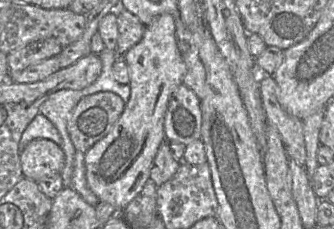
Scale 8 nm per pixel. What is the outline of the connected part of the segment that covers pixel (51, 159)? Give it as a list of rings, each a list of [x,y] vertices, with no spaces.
[[[46,138],[30,141],[20,153],[23,176],[39,182],[61,174],[65,164],[62,148]]]

